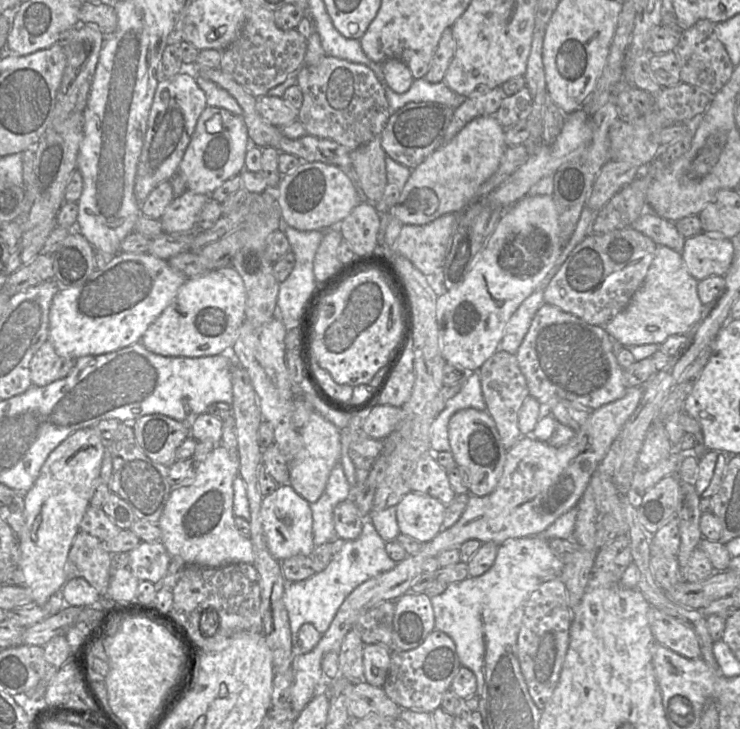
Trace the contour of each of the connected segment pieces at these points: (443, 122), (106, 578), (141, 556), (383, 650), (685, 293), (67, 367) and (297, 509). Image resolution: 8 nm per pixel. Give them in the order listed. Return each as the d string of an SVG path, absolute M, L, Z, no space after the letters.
M410 102L393 113L382 130L381 146L387 156L411 170L442 145L454 109L436 102Z
M84 531L75 536L68 553L65 565L66 581L82 577L94 587L101 595L105 595L112 576L112 554L106 550L105 543L97 537Z
M142 541L135 549L129 552L128 568L139 580L148 580L156 585L166 574L172 560L161 541Z
M365 644L363 648L363 680L375 687L383 687L390 667L390 649L381 644Z
M657 245L646 277L627 307L604 325L608 334L624 347L661 345L672 335L686 335L701 318L698 282L686 269L681 253Z
M49 339L33 355L30 364L32 385L45 386L65 377L74 365L75 359L59 356Z
M290 484L278 485L272 494L263 497L260 518L267 548L278 561L295 555L310 556L315 549L310 503L301 497Z

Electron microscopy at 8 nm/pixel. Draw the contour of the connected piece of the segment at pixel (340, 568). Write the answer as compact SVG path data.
M365 517L360 536L355 540L346 541L323 571L298 582L284 580L283 602L288 613L295 653L298 650L298 631L304 623L312 624L320 634L324 634L341 604L355 588L396 566L398 562L388 556L385 544L386 542L377 533L370 517Z

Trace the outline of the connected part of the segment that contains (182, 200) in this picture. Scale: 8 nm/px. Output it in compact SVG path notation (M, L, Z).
M186 191L175 197L159 218L163 233L195 232L196 222L210 195Z

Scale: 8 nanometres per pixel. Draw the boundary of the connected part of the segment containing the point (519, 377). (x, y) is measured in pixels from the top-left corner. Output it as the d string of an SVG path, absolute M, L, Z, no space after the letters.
M497 349L477 372L481 380L486 411L493 418L503 446L508 451L523 436L518 426L518 414L523 402L530 395L526 378L519 367L516 355L501 349Z

